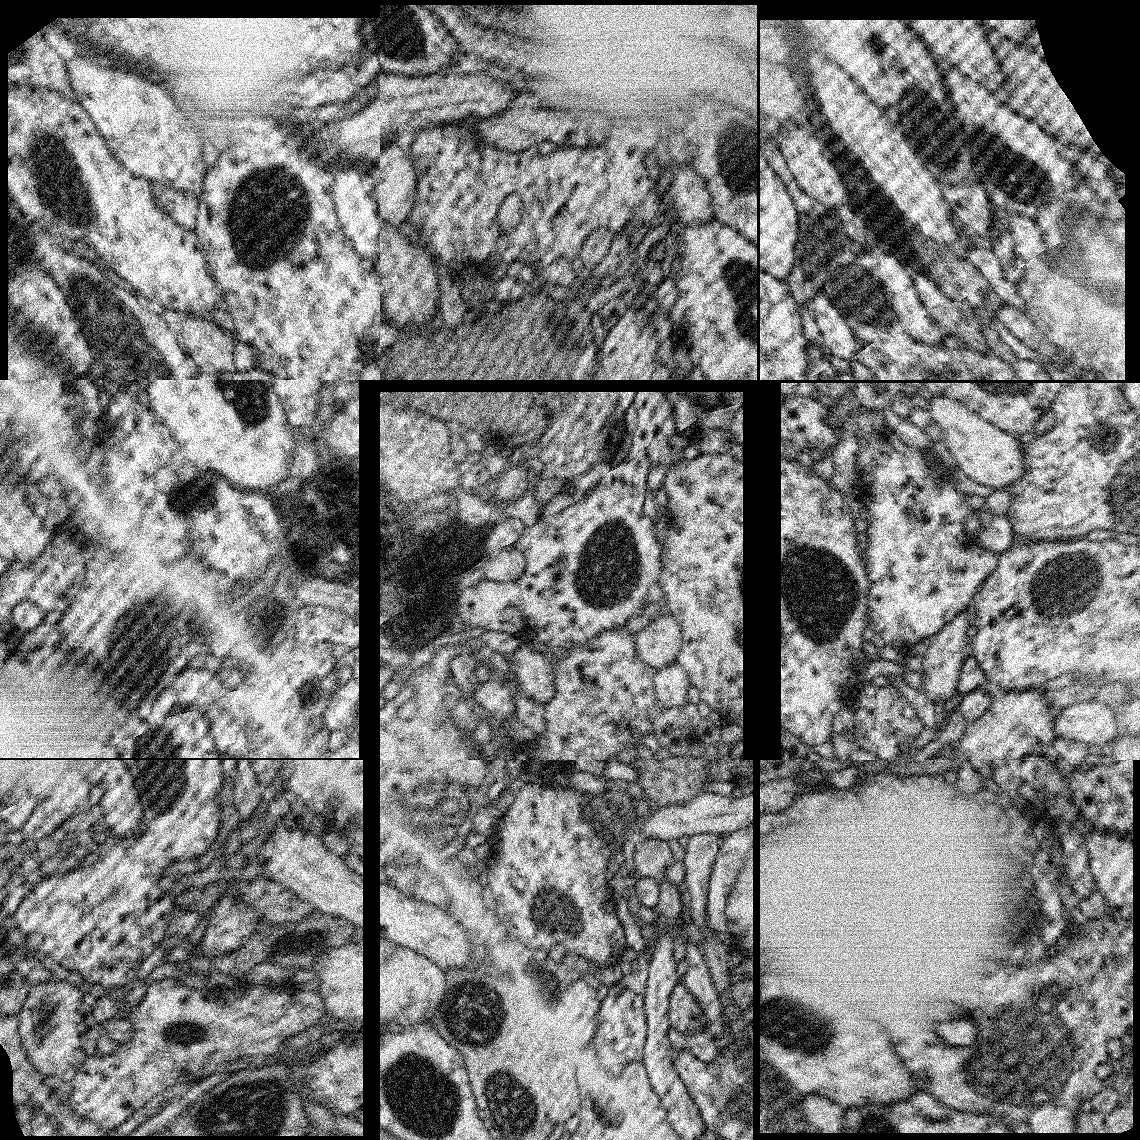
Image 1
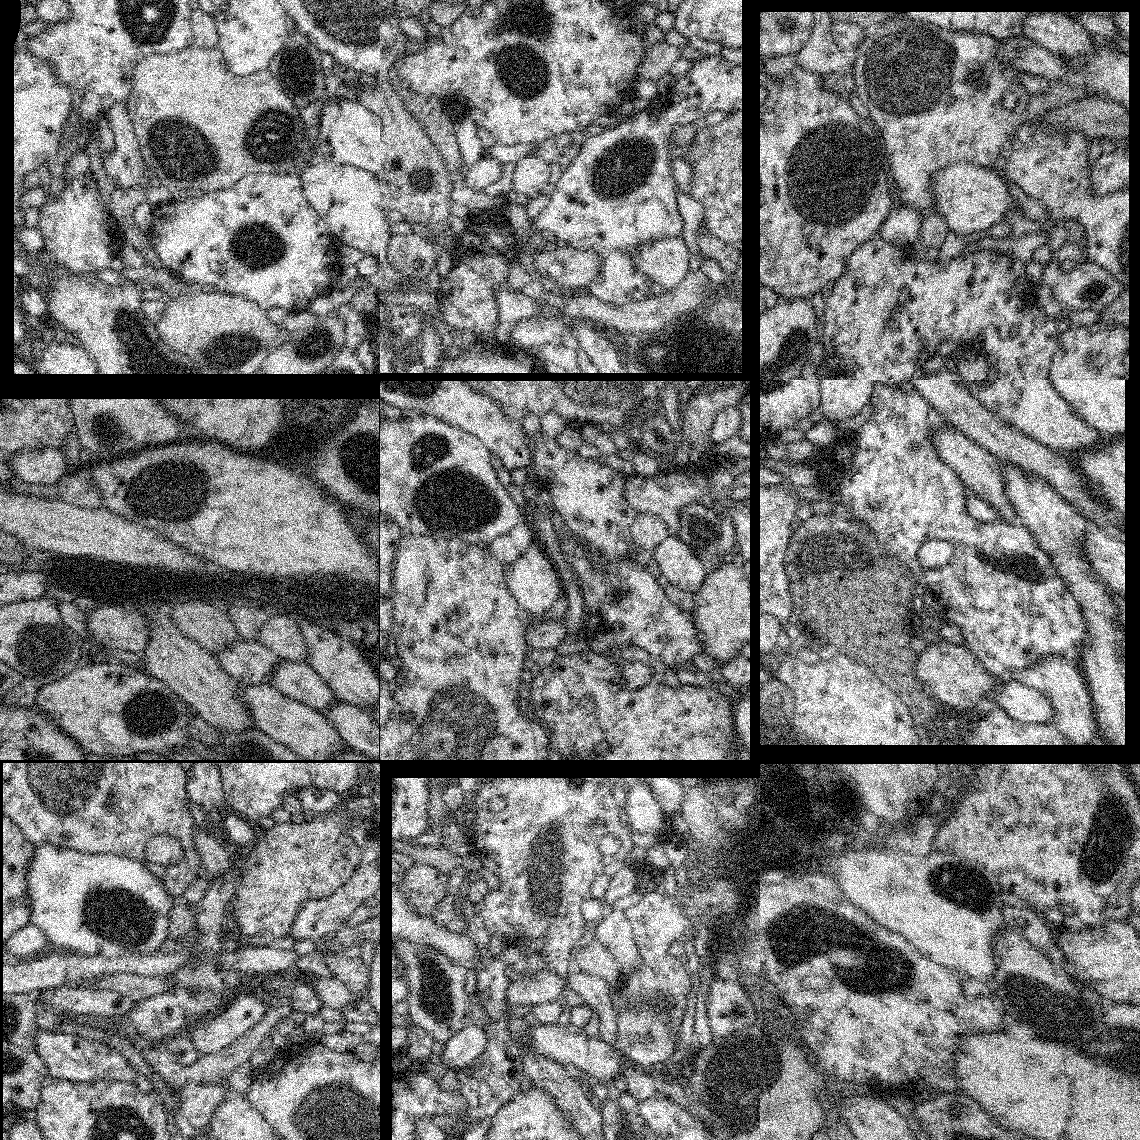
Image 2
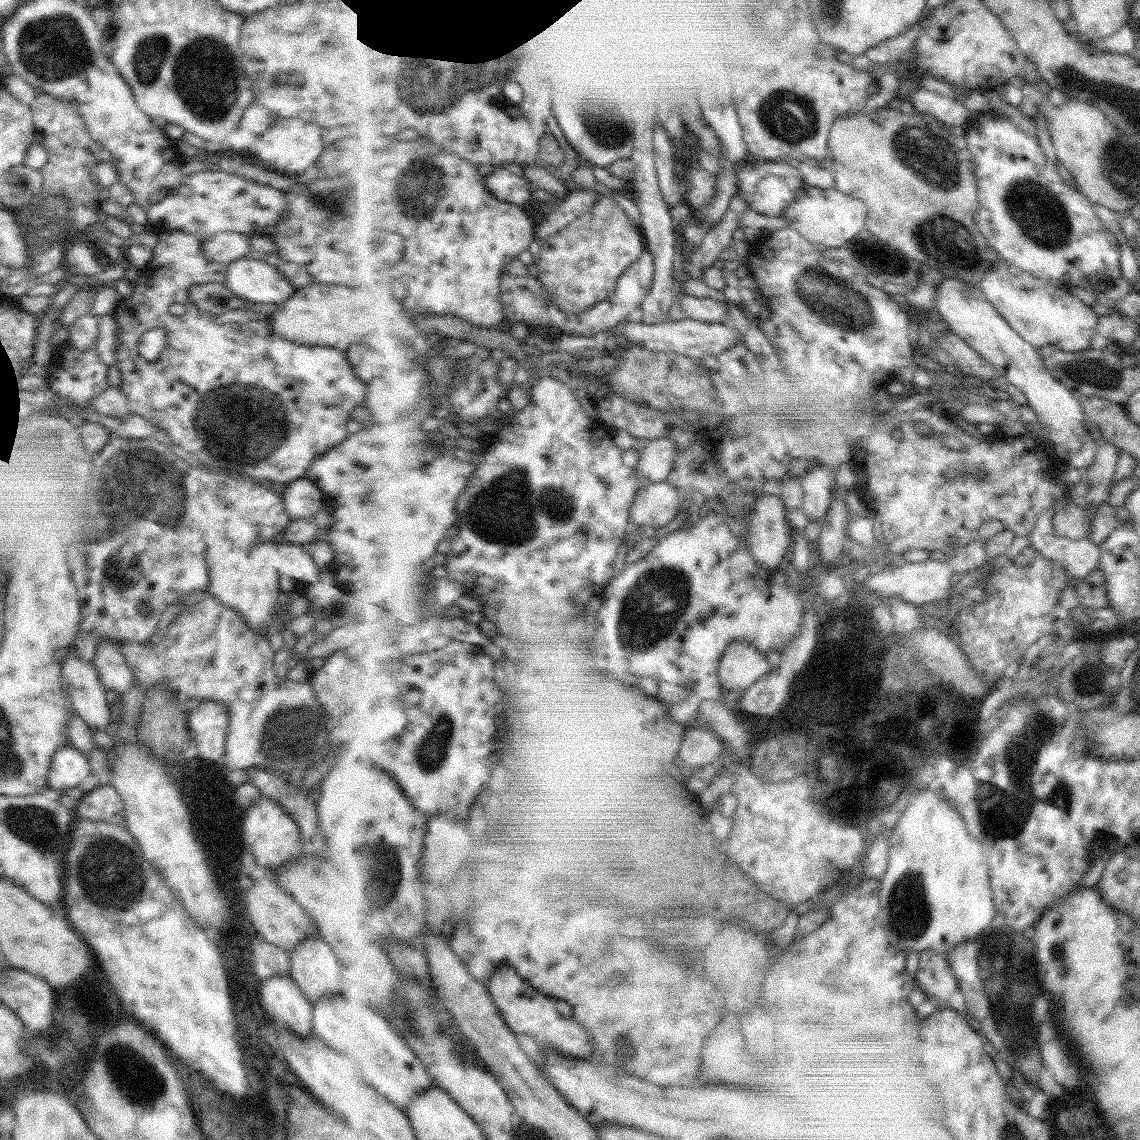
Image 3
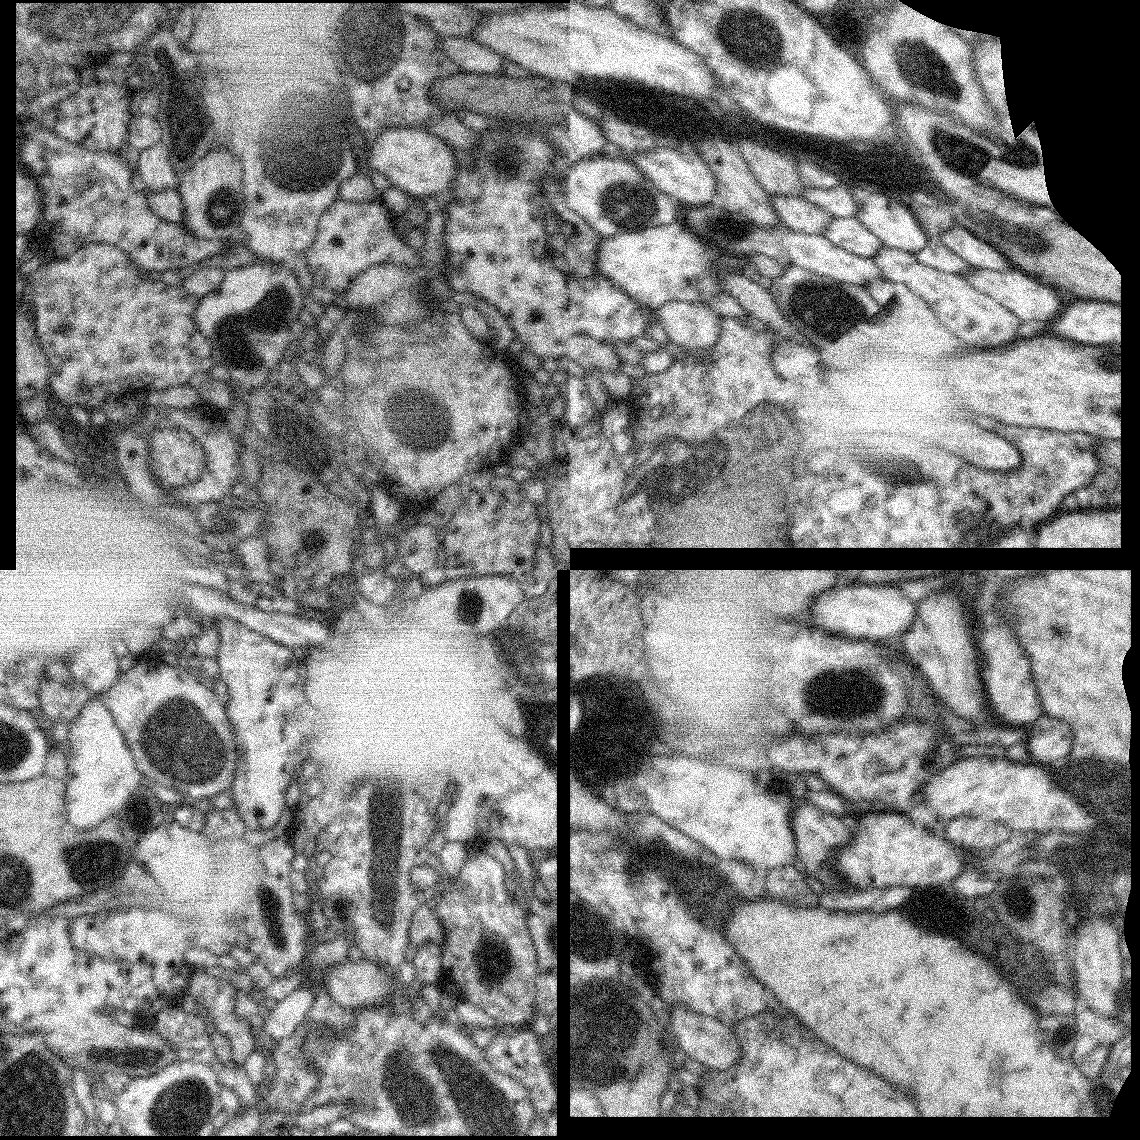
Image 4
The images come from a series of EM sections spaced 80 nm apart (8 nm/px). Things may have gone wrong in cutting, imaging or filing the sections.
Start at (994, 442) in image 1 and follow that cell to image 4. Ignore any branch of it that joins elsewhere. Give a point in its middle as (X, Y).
(416, 163)

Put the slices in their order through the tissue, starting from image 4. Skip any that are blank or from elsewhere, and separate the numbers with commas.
4, 2, 3, 1

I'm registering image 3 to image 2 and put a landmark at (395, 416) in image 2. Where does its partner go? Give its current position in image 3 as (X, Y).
(109, 23)

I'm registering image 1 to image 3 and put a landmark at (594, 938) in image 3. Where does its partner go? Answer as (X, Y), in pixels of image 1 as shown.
(544, 234)

